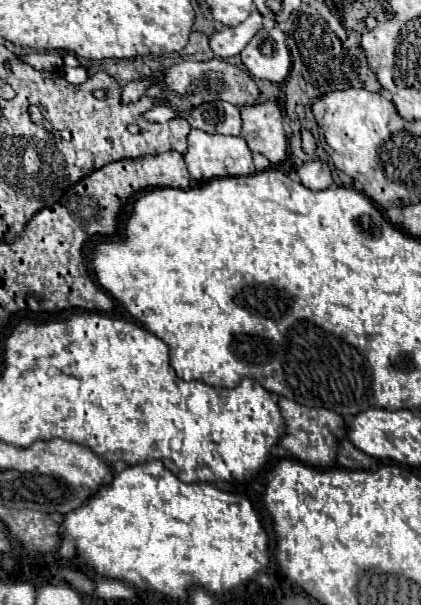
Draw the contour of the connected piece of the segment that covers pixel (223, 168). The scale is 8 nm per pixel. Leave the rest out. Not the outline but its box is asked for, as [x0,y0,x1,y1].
[184,129,256,181]

